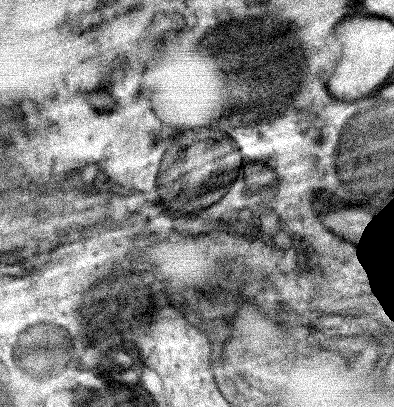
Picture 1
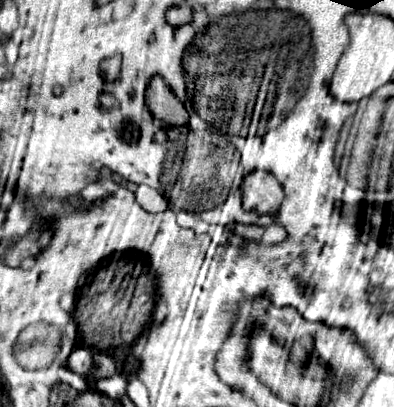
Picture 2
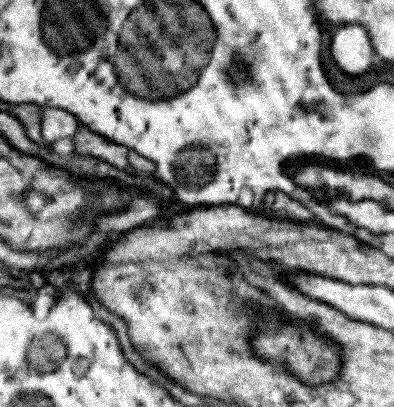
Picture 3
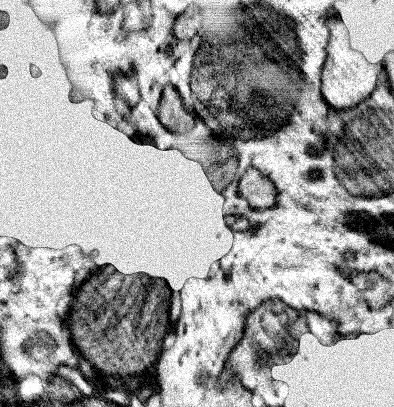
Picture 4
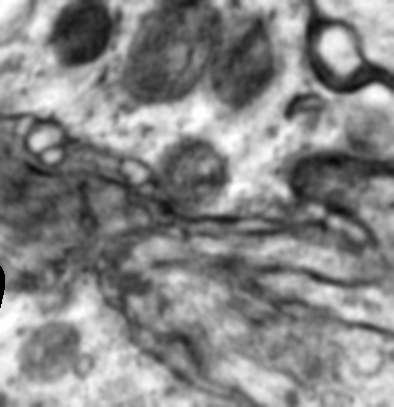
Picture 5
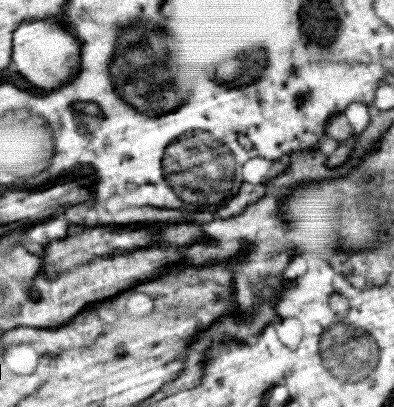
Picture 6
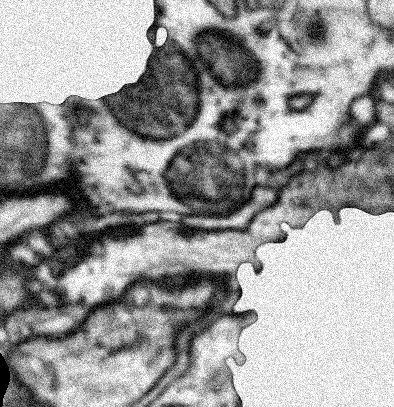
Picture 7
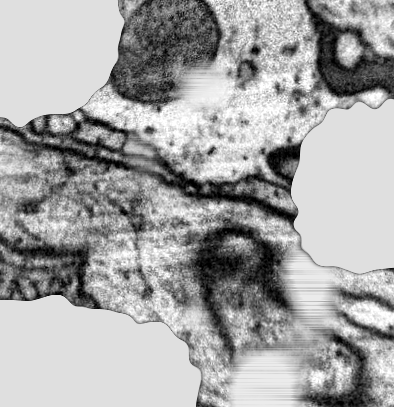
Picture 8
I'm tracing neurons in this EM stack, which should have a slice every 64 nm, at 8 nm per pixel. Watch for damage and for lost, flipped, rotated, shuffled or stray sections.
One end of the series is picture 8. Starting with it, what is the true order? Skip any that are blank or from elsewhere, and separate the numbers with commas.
8, 3, 5, 6, 7, 1, 2, 4

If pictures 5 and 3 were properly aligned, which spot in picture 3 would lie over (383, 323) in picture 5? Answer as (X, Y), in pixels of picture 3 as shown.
(390, 323)

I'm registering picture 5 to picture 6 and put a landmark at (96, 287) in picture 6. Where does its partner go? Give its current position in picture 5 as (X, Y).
(293, 292)

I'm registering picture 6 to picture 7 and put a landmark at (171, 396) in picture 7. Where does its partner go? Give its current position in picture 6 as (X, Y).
(171, 401)

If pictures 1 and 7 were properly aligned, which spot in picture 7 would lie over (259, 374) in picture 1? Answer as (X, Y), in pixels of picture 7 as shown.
(131, 365)

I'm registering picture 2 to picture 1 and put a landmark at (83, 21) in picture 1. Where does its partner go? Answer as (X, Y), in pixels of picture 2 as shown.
(84, 18)

